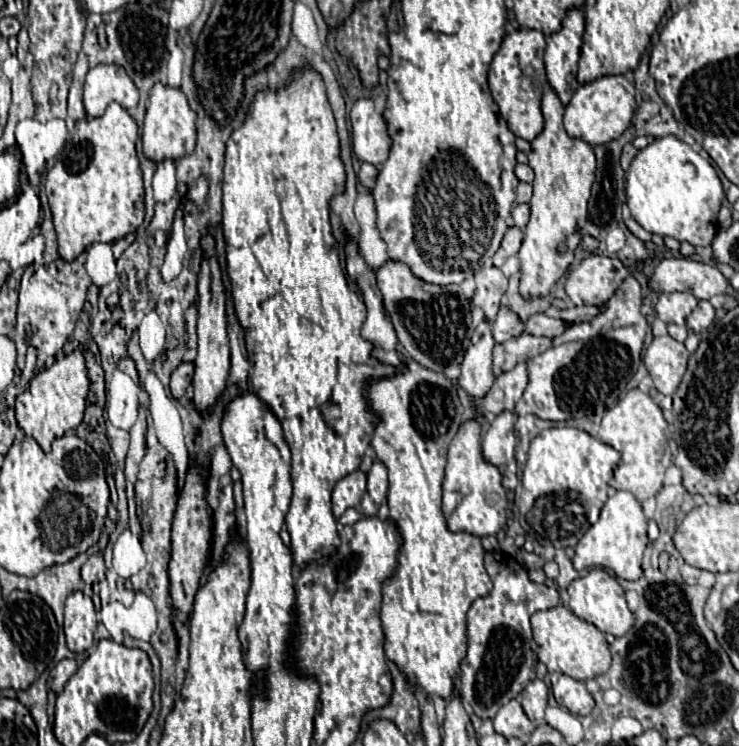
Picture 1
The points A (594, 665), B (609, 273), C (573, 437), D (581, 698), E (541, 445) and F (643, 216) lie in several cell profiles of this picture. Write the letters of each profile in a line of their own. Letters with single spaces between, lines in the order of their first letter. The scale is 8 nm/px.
A
B
C E
D
F

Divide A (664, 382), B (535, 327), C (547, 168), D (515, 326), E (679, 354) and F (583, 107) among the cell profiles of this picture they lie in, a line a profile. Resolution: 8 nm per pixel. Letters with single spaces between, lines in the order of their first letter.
A E
B
C
D
F

